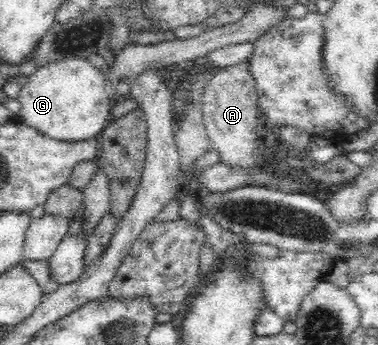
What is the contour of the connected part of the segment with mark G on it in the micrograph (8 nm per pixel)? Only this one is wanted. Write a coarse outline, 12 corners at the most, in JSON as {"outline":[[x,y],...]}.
{"outline":[[87,58],[48,62],[21,86],[20,120],[56,140],[110,124]]}

